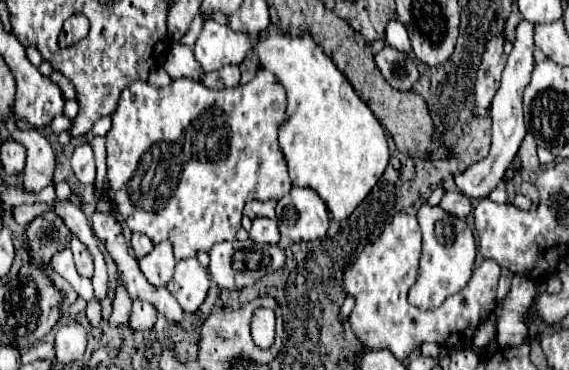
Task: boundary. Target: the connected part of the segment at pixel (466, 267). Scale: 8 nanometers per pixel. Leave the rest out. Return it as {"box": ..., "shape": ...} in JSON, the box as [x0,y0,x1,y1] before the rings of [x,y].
{"box":[408,202,476,310],"shape":[[[424,202],[418,210],[418,224],[422,228],[420,274],[408,298],[412,304],[428,310],[440,306],[448,296],[460,292],[466,286],[476,258],[476,242],[472,230],[468,230],[464,220],[448,214],[440,206],[430,206],[428,202]]]}

